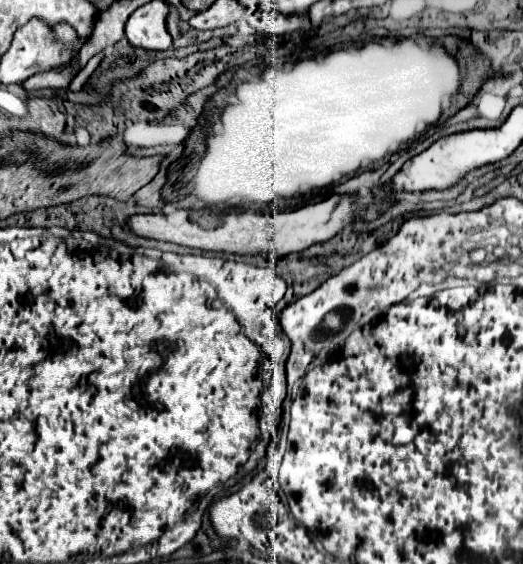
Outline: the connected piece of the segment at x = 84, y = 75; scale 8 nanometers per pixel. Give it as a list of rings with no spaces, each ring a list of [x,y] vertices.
[[[103,51],[96,54],[87,65],[79,72],[75,79],[72,80],[68,86],[68,90],[72,92],[77,92],[82,89],[83,84],[87,79],[93,74],[96,68],[99,66],[101,61],[104,59],[105,53]]]

